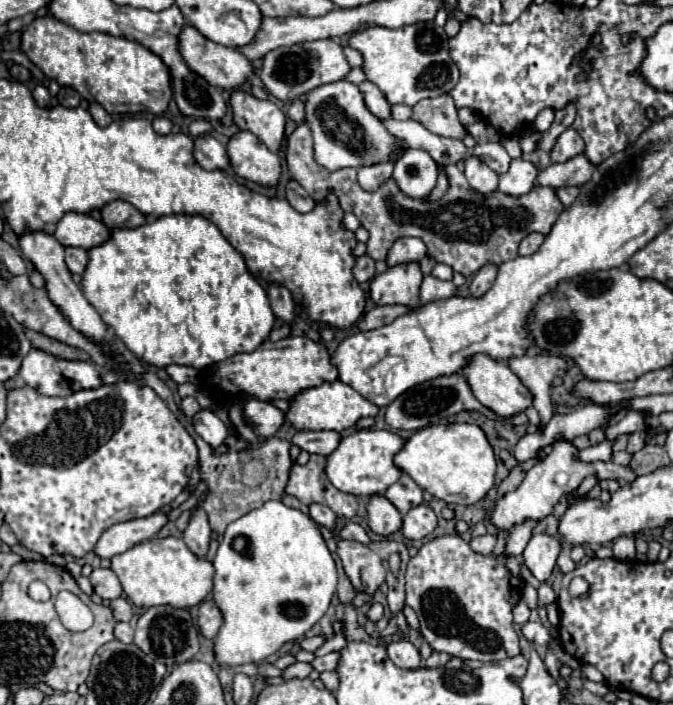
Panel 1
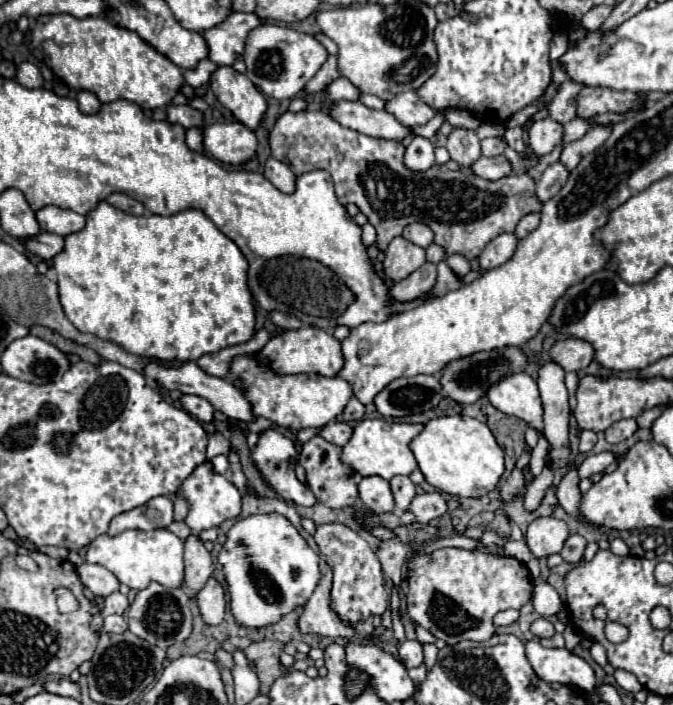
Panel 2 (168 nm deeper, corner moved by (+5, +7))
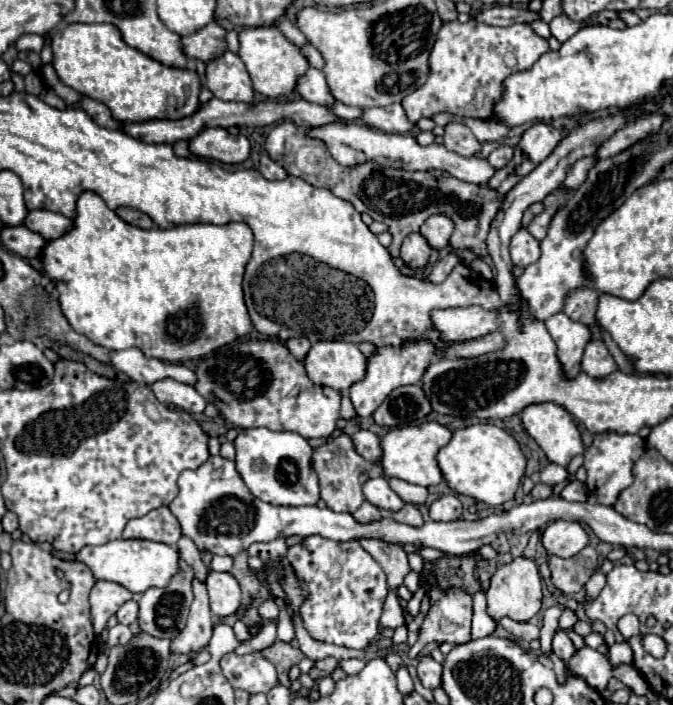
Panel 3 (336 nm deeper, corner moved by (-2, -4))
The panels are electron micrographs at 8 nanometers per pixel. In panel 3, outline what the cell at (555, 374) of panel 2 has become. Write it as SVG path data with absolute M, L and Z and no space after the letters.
M556 314L546 322L546 328L550 336L554 338L558 346L558 362L562 366L564 378L576 378L580 374L580 358L584 352L584 346L590 340L590 330L584 324L568 320L568 316Z

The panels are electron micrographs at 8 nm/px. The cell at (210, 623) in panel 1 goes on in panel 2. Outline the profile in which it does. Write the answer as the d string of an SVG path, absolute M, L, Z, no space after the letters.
M211 577L205 583L201 593L197 595L197 603L199 603L199 611L201 611L201 617L205 623L217 625L223 621L227 599L225 599L225 589L217 579Z

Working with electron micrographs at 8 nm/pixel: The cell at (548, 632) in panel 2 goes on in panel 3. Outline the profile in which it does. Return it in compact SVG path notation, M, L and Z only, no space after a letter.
M558 630L554 634L554 642L552 642L552 650L554 654L560 658L560 660L568 660L576 650L574 650L574 644L572 640L568 638L568 634L564 630Z

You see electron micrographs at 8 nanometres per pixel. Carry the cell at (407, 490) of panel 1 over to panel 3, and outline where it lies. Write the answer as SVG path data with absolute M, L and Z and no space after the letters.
M404 504L402 510L398 510L398 512L392 514L392 518L398 520L398 522L404 522L404 524L412 524L412 526L424 524L422 514L420 514L420 510L414 504Z

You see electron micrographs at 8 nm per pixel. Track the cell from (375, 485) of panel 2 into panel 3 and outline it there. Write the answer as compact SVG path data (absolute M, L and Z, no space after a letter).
M384 476L372 478L364 484L364 496L370 504L374 504L380 510L398 512L404 506L404 500L390 488L388 480Z

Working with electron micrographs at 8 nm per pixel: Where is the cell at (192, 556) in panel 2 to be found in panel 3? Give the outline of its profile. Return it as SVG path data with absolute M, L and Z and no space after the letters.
M194 578L192 590L194 590L194 602L190 606L188 624L178 634L178 638L172 640L172 652L188 654L194 650L202 650L212 638L212 614L208 606L206 582L200 582L198 578Z

